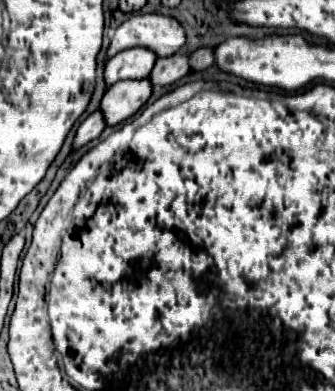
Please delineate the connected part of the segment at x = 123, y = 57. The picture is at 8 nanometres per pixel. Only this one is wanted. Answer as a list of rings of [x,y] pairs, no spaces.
[[[136,47],[136,49],[126,49],[114,55],[106,67],[104,67],[104,83],[106,87],[124,81],[124,79],[146,79],[156,63],[156,55],[152,51]]]

